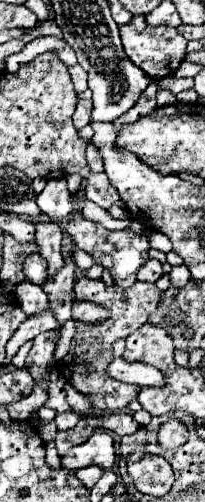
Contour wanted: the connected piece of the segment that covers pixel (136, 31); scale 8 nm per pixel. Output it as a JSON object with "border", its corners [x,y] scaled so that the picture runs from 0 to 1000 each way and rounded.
{"border":[[[649,32],[639,44],[620,44],[610,52],[580,52],[580,64],[590,64],[590,84],[600,84],[620,116],[639,116],[649,127],[678,131],[727,155],[834,151],[912,108],[912,100],[902,100],[912,80],[893,72],[873,72],[873,64],[854,56],[824,56],[824,52],[737,56],[737,52],[717,52],[707,32]]]}

